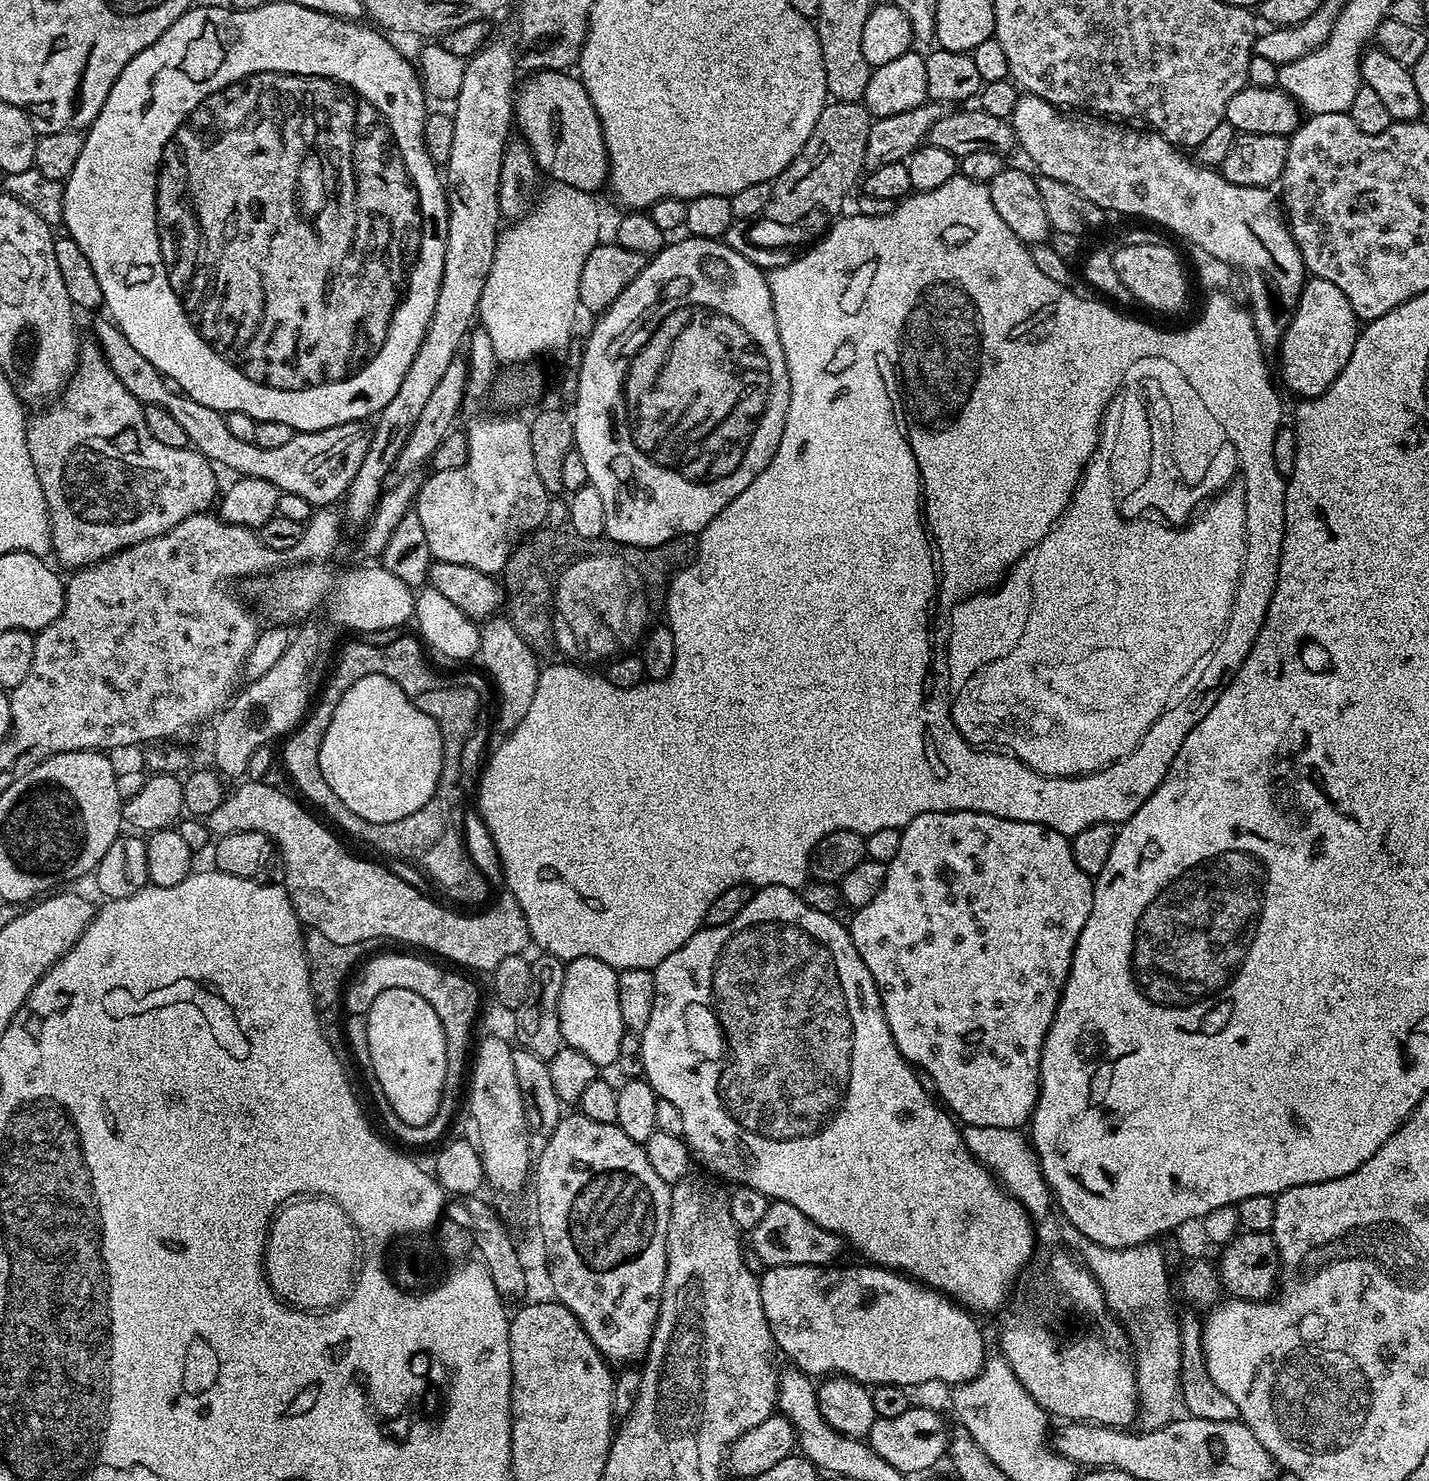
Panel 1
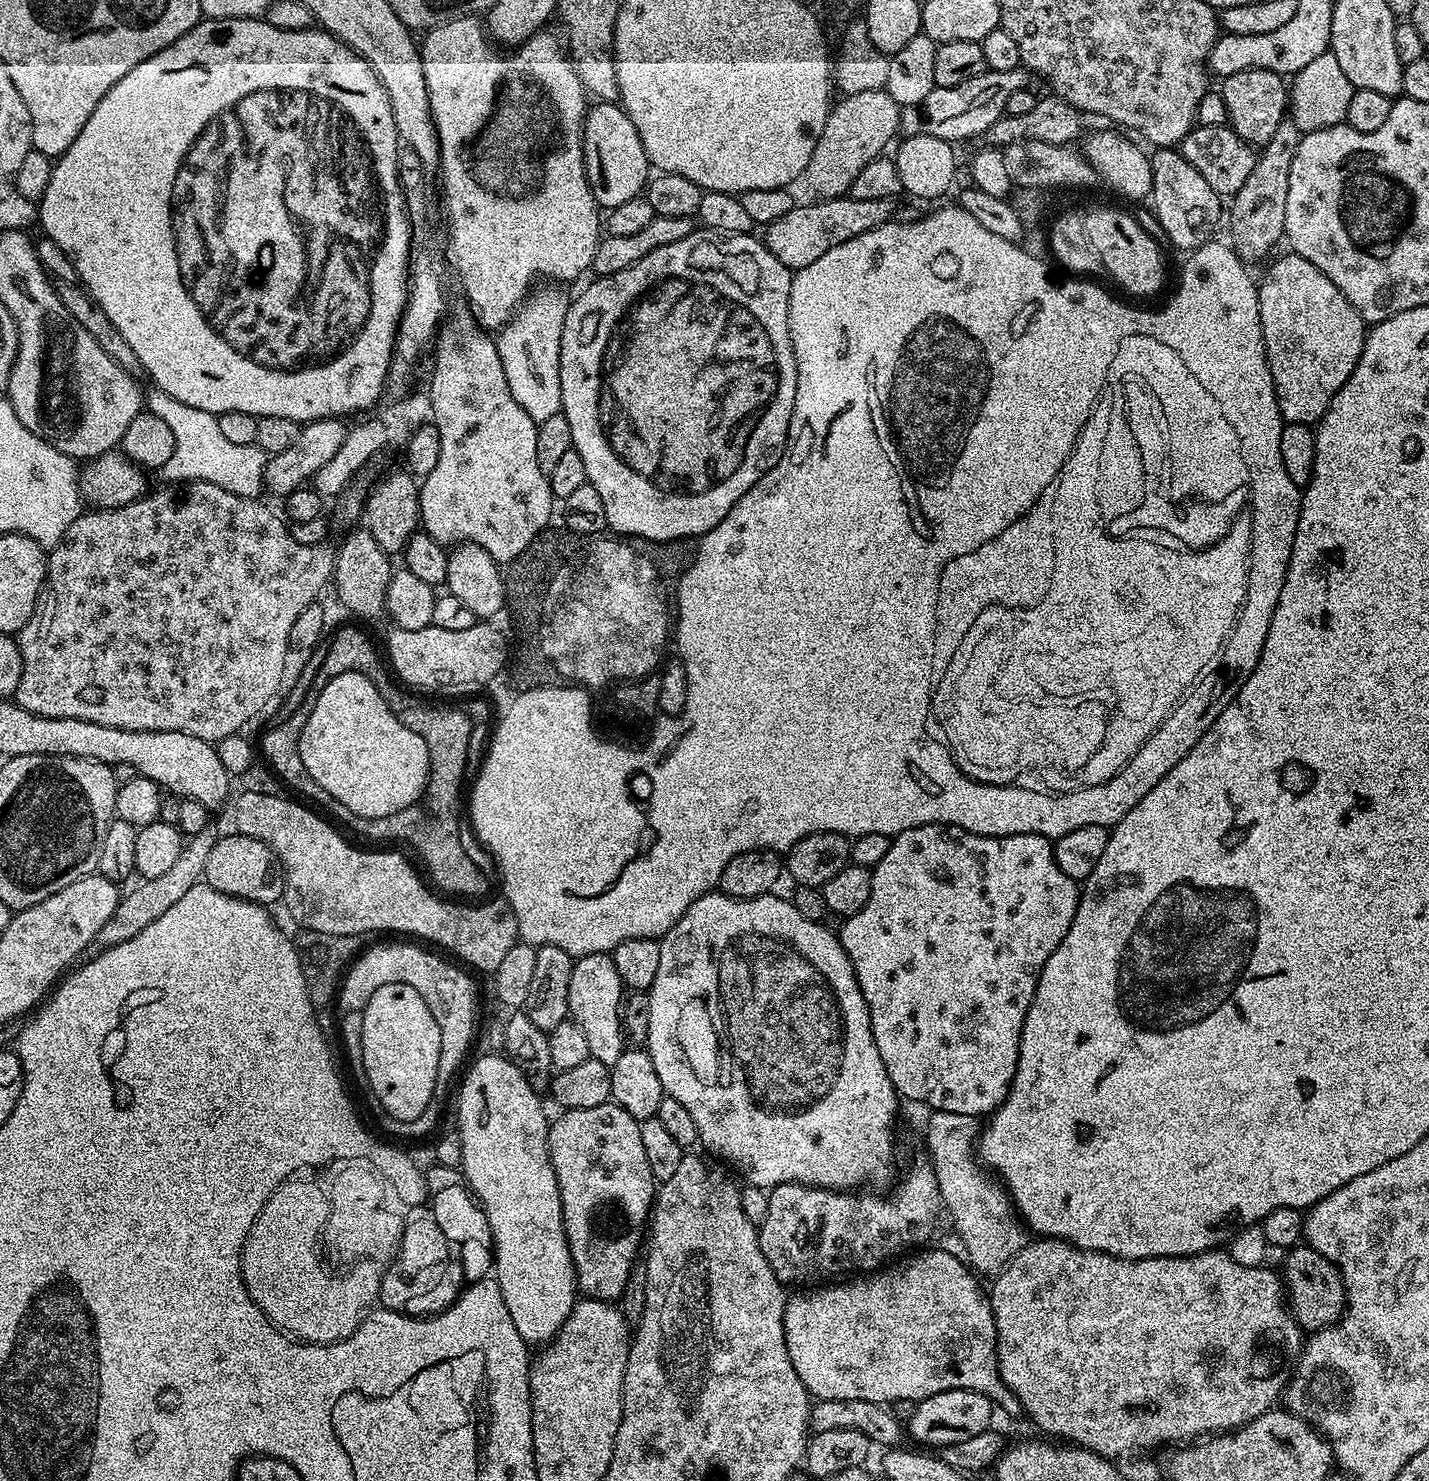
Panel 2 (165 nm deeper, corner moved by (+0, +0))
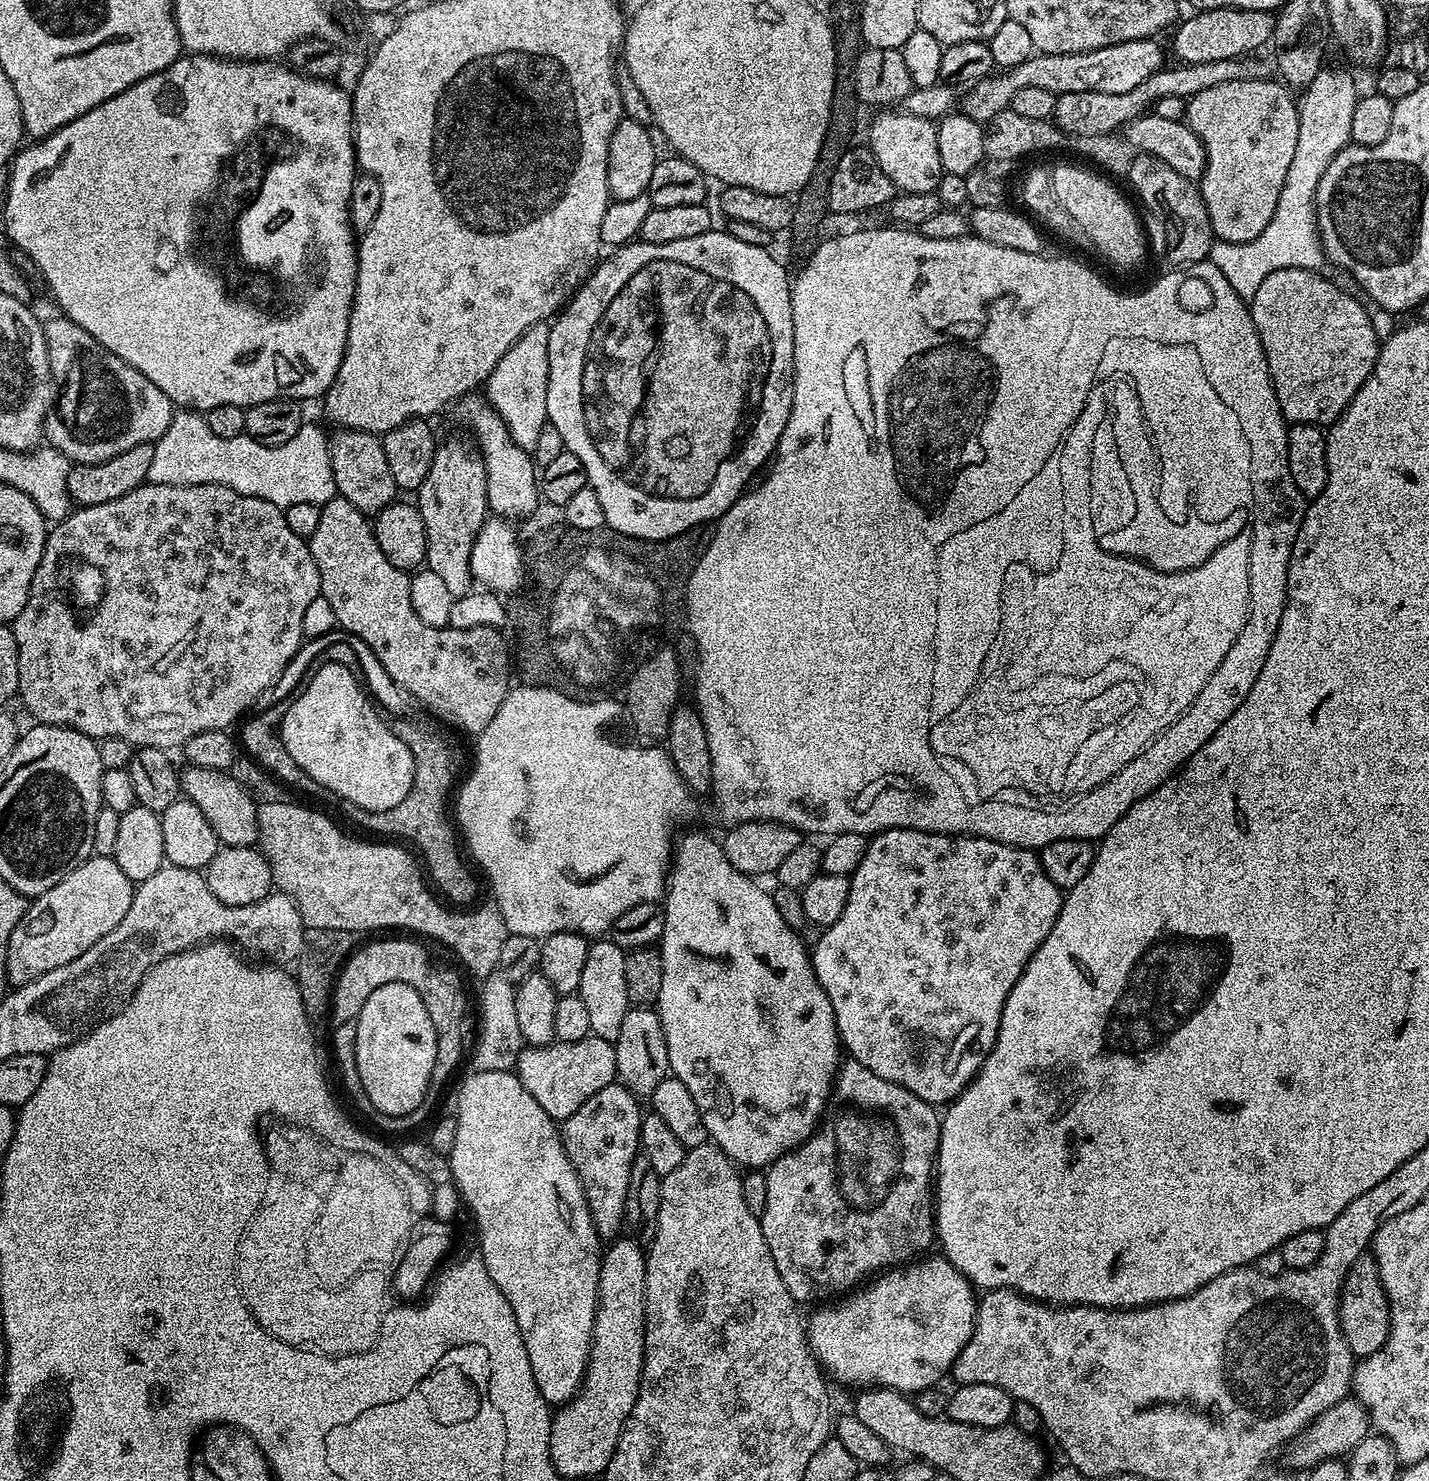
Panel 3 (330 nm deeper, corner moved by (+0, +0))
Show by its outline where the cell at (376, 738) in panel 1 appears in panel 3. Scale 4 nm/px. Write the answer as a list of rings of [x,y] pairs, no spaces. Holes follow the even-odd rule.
[[[345,664],[319,665],[307,677],[295,699],[284,709],[278,738],[286,746],[286,754],[290,754],[290,758],[294,758],[294,762],[298,762],[298,766],[311,780],[318,782],[325,793],[333,792],[334,795],[341,796],[344,804],[353,804],[368,812],[390,810],[398,806],[398,802],[402,802],[406,794],[410,794],[415,772],[412,752],[407,748],[403,735],[395,736],[384,725],[384,716],[374,707],[369,693],[362,687],[353,669],[347,668]]]

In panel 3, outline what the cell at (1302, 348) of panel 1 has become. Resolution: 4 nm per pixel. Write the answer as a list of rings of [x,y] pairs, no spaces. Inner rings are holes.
[[[1297,268],[1274,270],[1274,274],[1262,278],[1262,286],[1258,286],[1250,302],[1252,321],[1262,342],[1274,394],[1289,425],[1332,425],[1344,413],[1354,394],[1358,394],[1366,378],[1372,376],[1376,359],[1380,357],[1381,341],[1376,340],[1376,328],[1367,310],[1350,293],[1320,275],[1324,274]]]

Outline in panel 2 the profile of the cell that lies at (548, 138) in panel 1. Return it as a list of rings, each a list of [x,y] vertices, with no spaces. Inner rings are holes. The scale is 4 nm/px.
[[[596,102],[584,114],[582,125],[582,159],[588,185],[601,209],[611,210],[641,195],[650,179],[648,155],[638,138],[638,130],[616,102]]]

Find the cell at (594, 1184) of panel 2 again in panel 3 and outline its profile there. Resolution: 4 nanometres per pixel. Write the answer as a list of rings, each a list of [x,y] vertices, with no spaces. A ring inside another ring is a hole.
[[[613,1082],[598,1090],[594,1098],[586,1098],[586,1102],[582,1102],[582,1106],[578,1106],[578,1110],[574,1110],[574,1114],[570,1114],[570,1118],[562,1124],[564,1149],[580,1176],[592,1224],[601,1238],[616,1238],[622,1232],[630,1170],[640,1152],[642,1111],[636,1104],[639,1104],[637,1097],[632,1095],[629,1088]]]

